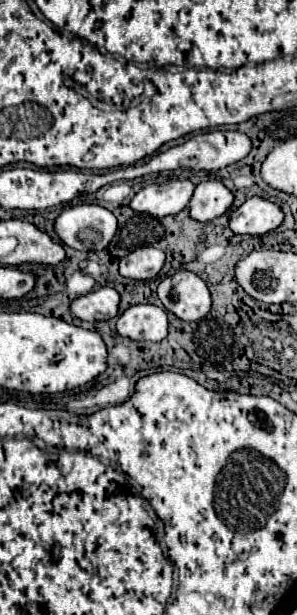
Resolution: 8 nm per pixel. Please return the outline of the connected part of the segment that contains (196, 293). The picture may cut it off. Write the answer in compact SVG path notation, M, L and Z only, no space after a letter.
M189 270L167 276L159 284L157 296L169 312L185 322L197 322L211 310L211 292L207 284Z

